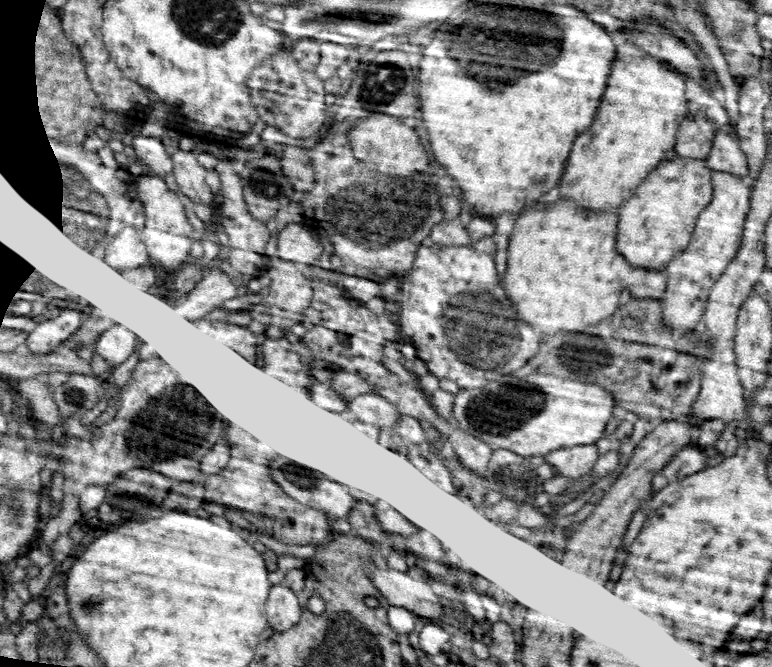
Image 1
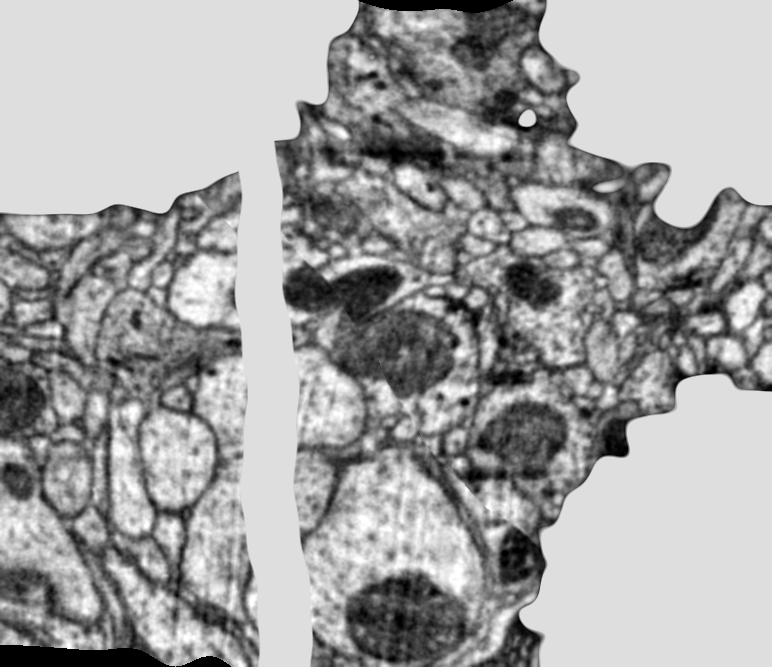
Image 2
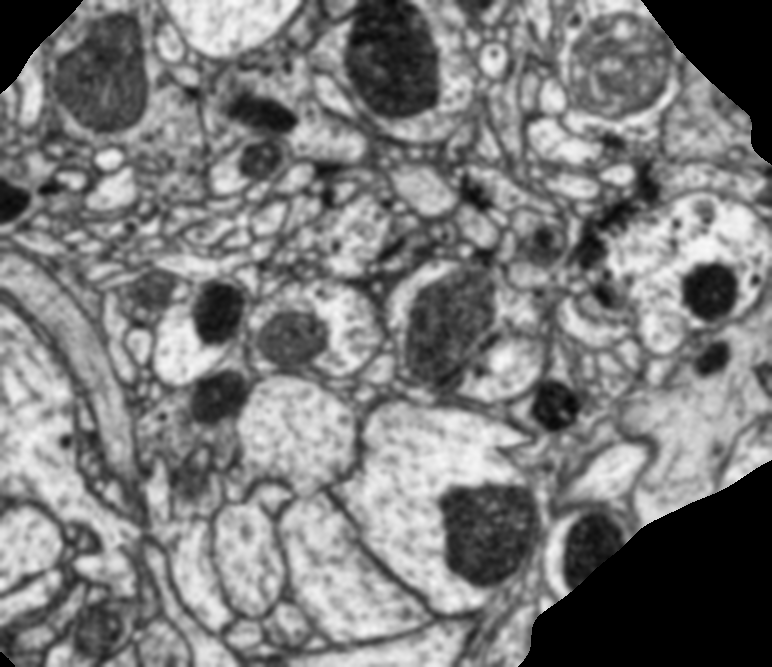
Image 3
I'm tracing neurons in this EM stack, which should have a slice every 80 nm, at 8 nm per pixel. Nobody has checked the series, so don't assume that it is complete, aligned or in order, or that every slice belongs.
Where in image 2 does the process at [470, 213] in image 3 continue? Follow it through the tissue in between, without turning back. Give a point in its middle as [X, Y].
[578, 378]

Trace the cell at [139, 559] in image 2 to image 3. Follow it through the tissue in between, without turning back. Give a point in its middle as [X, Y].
[242, 634]

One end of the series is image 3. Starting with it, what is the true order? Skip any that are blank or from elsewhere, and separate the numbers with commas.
3, 1, 2

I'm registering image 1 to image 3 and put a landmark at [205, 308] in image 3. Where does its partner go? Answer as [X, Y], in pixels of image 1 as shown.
[501, 426]

